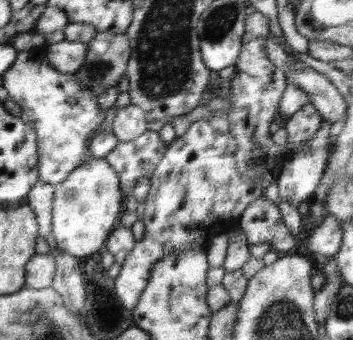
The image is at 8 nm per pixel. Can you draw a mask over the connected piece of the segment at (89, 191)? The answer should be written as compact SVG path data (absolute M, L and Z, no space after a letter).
M90 158L85 165L73 170L61 183L54 186L51 211L51 231L57 248L77 257L87 257L103 250L110 233L119 224L121 213L120 181L117 172L105 158Z

